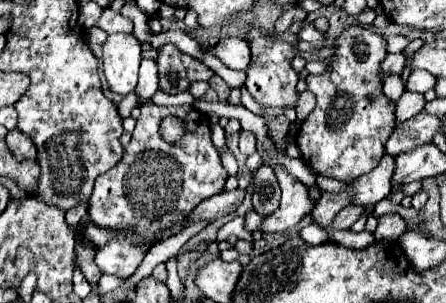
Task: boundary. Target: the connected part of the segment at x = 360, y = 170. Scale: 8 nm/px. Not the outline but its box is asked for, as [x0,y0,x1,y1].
[295,24,395,182]

